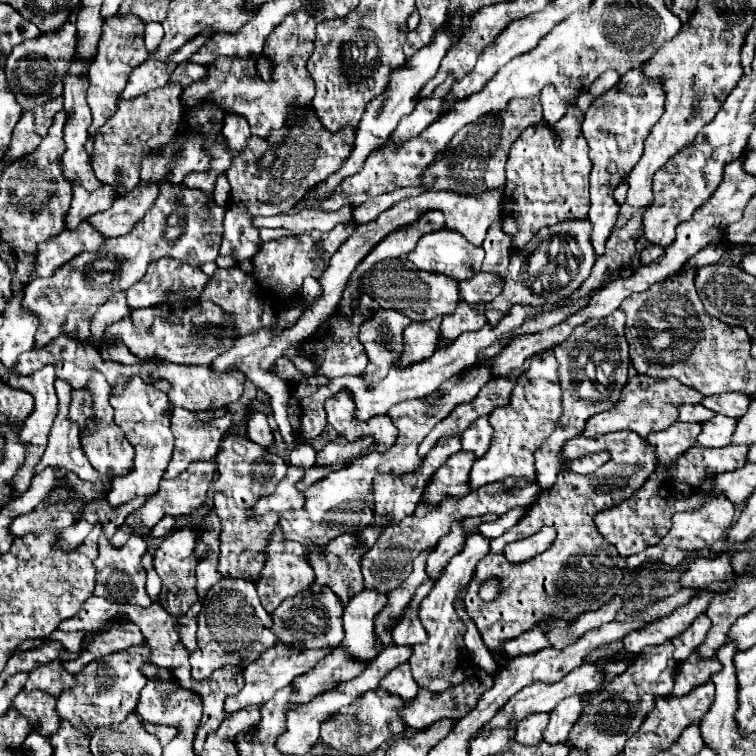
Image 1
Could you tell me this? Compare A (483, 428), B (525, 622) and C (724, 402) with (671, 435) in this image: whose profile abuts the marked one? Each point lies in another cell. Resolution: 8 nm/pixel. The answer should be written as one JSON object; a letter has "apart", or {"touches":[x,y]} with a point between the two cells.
{"A":"apart","B":{"touches":[653,452]},"C":"apart"}

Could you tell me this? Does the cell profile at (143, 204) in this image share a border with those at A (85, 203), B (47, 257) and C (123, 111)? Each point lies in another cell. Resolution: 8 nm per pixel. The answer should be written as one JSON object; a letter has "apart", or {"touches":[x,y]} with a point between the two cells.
{"A":{"touches":[105,209]},"B":{"touches":[96,229]},"C":{"touches":[131,189]}}

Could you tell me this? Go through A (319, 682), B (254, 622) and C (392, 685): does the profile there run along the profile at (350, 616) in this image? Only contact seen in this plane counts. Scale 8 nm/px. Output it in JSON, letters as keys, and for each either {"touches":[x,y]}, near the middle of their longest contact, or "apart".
{"A":{"touches":[349,655]},"B":"apart","C":"apart"}

